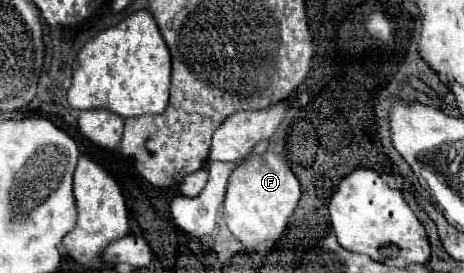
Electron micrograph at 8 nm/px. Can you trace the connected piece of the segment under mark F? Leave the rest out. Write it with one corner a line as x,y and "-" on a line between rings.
266,151
264,155
254,155
248,161
244,161
230,175
224,199
224,219
232,235
246,247
264,241
278,241
298,201
300,183
290,171
286,157

